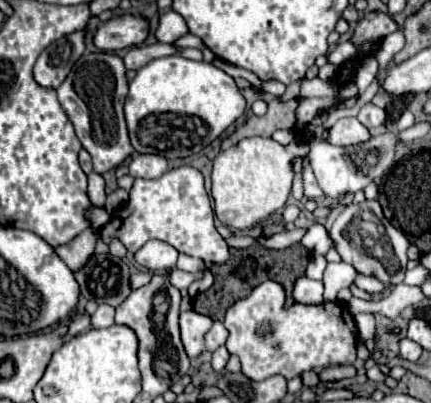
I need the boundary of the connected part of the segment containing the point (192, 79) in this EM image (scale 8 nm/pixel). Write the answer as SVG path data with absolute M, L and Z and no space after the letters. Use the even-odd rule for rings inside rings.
M180 55L154 59L144 65L138 75L130 81L130 93L124 103L132 147L138 153L156 153L166 159L178 159L188 157L192 153L200 153L202 147L218 139L222 131L226 131L244 113L244 109L246 101L230 75L206 61L190 61Z

